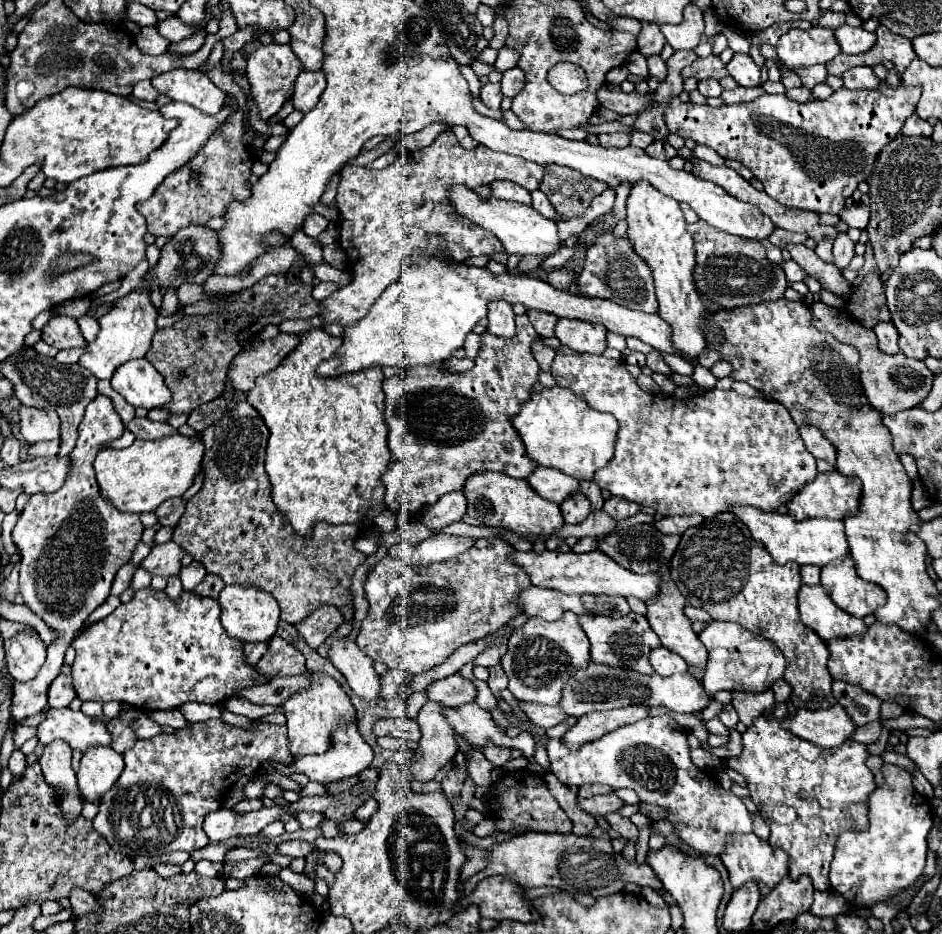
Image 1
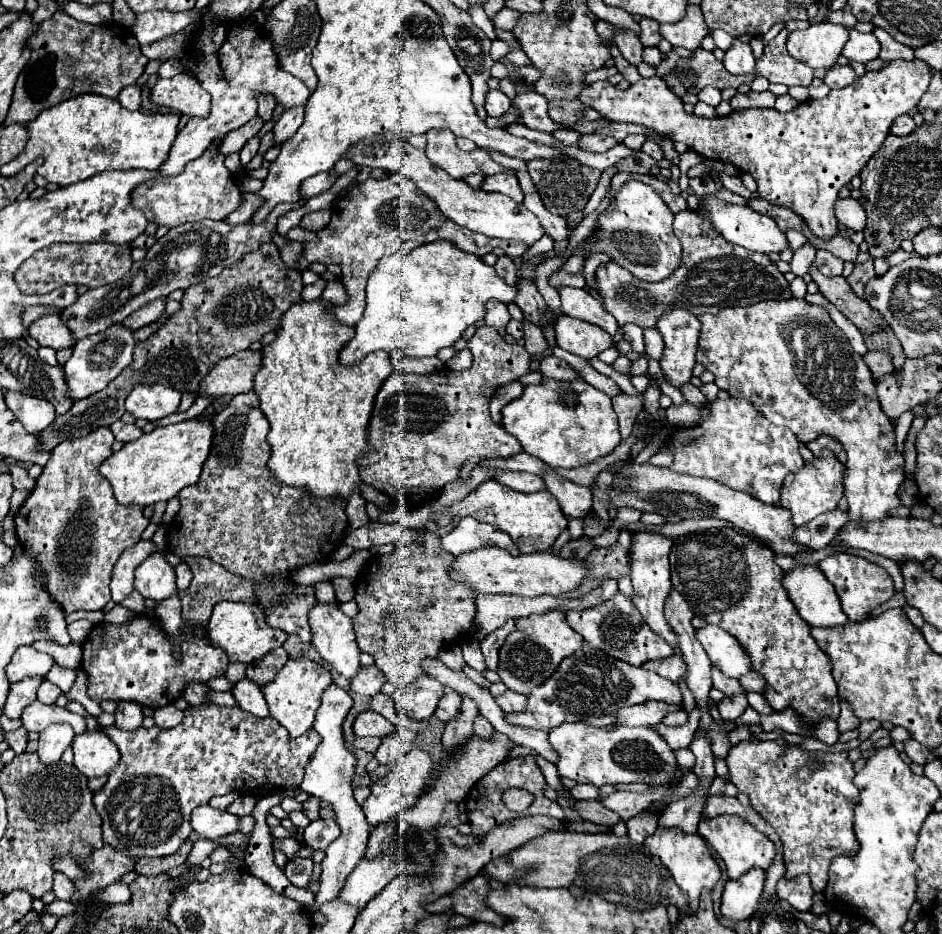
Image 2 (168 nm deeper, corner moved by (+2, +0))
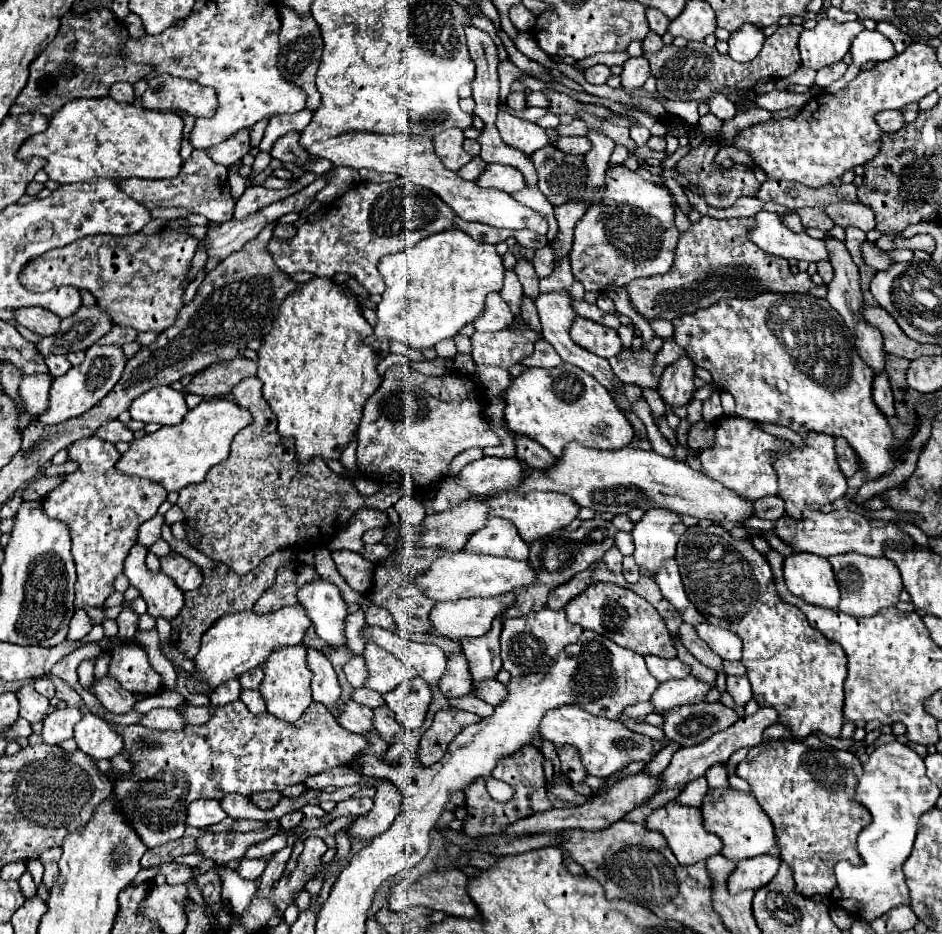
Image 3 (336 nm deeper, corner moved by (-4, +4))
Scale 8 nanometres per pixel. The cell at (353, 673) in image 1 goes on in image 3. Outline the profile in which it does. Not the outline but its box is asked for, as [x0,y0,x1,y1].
[298,579,348,647]

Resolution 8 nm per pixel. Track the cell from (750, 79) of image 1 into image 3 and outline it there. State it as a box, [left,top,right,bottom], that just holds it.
[728,25,766,63]

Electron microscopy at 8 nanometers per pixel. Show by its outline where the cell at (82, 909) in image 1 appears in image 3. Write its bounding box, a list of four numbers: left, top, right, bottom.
[44,863,58,889]

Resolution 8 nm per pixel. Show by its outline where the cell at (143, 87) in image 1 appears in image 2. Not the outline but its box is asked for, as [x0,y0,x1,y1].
[118,85,140,111]

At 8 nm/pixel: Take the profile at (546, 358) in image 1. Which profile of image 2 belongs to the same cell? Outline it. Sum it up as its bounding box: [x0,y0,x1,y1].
[522,319,548,355]

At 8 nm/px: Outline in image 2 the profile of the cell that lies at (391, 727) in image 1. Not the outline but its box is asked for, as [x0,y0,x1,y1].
[352,711,394,737]

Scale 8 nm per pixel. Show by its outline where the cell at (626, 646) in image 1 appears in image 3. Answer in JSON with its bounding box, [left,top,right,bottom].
[566,583,676,659]

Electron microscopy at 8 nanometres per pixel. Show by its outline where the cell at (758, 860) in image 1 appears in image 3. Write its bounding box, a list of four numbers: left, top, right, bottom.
[702,789,776,863]

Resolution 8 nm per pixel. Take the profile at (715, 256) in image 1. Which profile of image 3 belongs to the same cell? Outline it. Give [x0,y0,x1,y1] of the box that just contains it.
[624,217,826,319]

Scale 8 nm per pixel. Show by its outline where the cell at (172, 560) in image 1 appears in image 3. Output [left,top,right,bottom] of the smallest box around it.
[124,543,184,617]

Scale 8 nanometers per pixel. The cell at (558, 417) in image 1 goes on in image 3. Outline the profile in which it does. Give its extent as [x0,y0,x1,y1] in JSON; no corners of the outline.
[504,363,634,457]

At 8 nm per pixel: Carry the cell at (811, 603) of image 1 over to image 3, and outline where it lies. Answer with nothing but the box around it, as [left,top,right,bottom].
[784,553,840,611]

